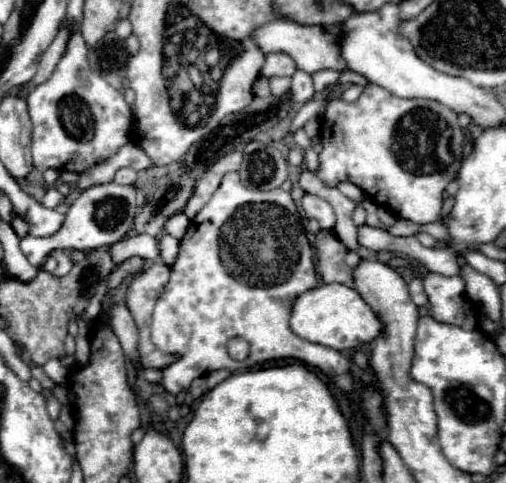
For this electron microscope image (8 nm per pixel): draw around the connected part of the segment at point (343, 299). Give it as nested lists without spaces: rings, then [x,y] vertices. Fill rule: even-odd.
[[[330,283],[330,285],[318,285],[310,291],[304,291],[302,295],[298,295],[298,299],[294,299],[290,329],[306,341],[336,351],[344,351],[344,349],[358,347],[358,343],[372,341],[382,329],[382,323],[368,307],[368,303],[358,295],[358,291],[340,283]]]

